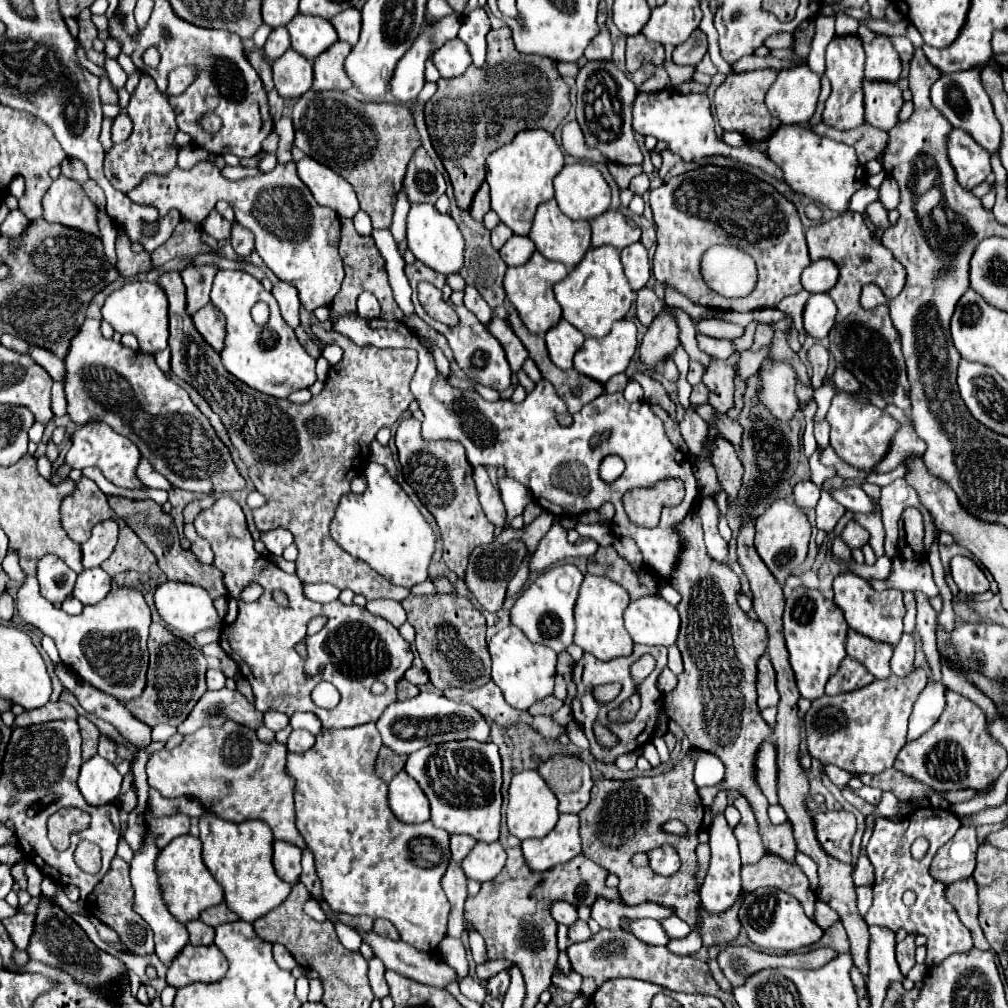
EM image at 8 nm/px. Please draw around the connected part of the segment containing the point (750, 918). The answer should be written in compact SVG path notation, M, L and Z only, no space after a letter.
M757 888L753 892L745 892L739 908L739 920L749 940L769 950L799 950L817 942L823 936L823 930L815 924L815 920L805 916L801 904L797 904L797 898L789 896L787 892L781 892L779 888Z

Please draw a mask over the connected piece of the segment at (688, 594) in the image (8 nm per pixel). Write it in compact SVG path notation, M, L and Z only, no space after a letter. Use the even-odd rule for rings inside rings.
M691 512L681 524L685 538L685 550L677 564L677 572L671 578L673 588L681 594L677 606L681 616L681 636L677 646L683 654L685 670L679 674L679 682L665 696L665 712L687 734L693 748L715 754L725 764L725 778L711 788L699 788L699 796L705 808L711 808L719 790L737 790L745 796L759 822L759 834L765 850L773 852L789 862L795 862L795 838L789 822L773 824L767 816L767 800L755 780L755 758L759 746L771 736L771 728L761 718L757 708L757 660L767 648L767 630L761 622L753 622L737 604L741 592L739 576L725 564L713 562L703 544L703 528L697 512ZM705 692L709 692L709 708L705 708Z

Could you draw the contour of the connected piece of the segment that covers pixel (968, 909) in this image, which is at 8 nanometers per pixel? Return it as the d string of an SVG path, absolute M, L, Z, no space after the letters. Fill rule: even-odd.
M967 878L961 882L953 882L951 886L947 886L947 898L957 908L957 914L963 920L963 924L971 930L974 947L979 950L989 950L990 945L977 922L977 884L975 880Z

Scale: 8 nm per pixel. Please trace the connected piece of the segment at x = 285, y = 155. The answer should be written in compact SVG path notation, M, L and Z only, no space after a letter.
M281 118L275 122L275 132L279 136L277 152L277 162L285 164L291 162L291 148L295 142L295 128L293 128L293 120L291 118Z

